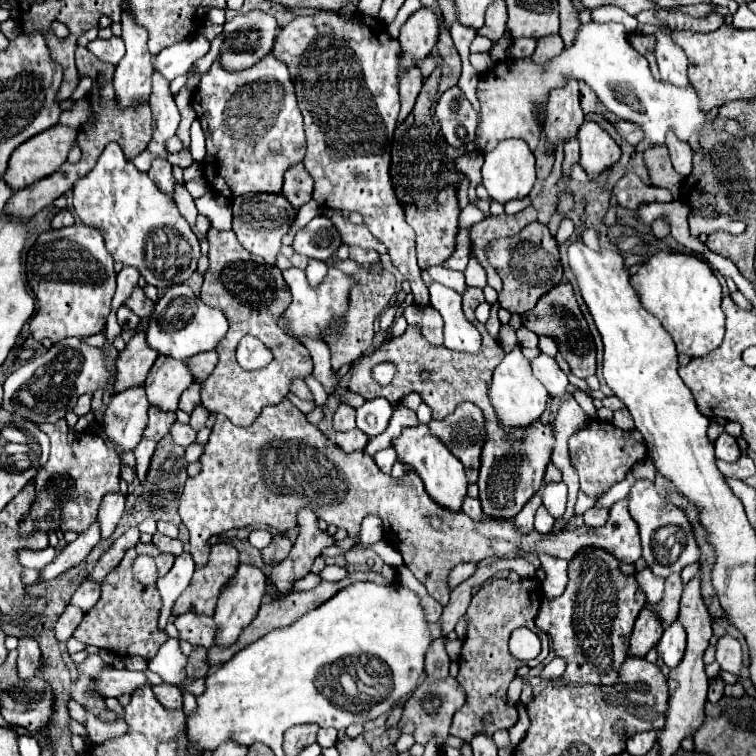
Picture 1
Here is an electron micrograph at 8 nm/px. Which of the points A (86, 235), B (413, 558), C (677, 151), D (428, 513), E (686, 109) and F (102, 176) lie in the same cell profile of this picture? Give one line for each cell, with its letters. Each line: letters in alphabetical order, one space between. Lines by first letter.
A
B D
C
E
F

